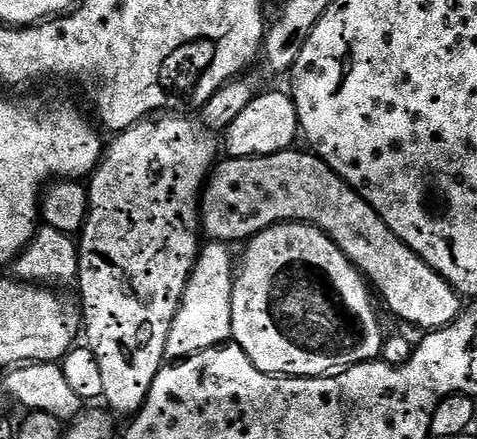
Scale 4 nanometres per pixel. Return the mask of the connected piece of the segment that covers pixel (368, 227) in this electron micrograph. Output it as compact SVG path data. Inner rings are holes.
M292 147L264 157L232 157L216 164L201 198L201 229L210 240L232 243L246 243L274 225L288 221L301 221L304 225L315 225L327 234L339 250L357 266L360 273L373 286L374 292L391 308L395 317L416 325L419 331L443 329L451 325L461 312L460 294L429 263L422 261L406 243L397 239L393 231L373 211L373 207L357 192L340 173L333 171L314 152L302 153L299 147Z

